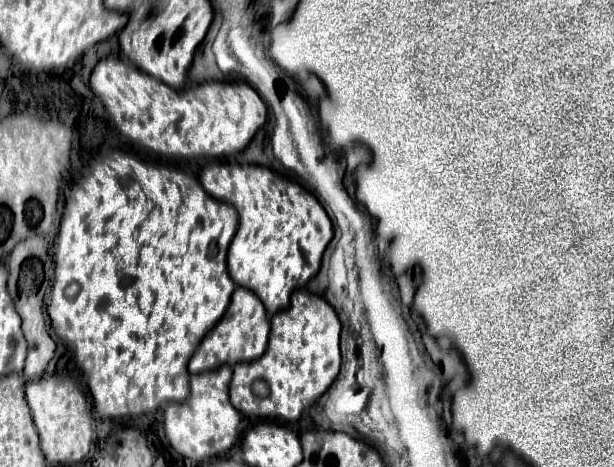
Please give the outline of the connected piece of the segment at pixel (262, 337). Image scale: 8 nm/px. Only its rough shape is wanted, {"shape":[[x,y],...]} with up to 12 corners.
{"shape":[[236,287],[228,311],[202,339],[190,375],[254,361],[270,319],[252,291]]}

